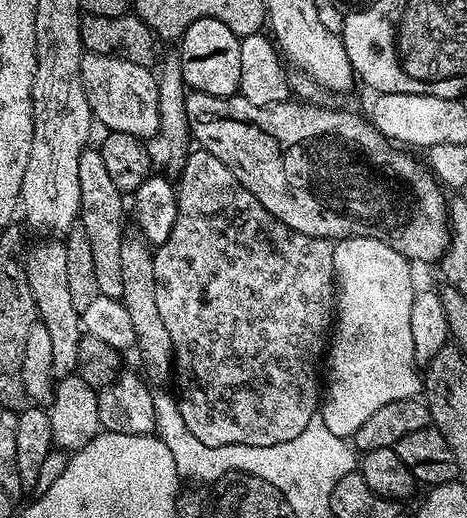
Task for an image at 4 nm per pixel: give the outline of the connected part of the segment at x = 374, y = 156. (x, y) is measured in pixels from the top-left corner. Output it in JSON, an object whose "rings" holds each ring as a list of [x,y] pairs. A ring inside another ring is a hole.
{"rings":[[[192,90],[186,95],[185,113],[187,114],[189,133],[193,136],[193,139],[196,138],[201,143],[199,145],[206,152],[219,158],[220,162],[224,162],[224,166],[228,166],[228,170],[232,170],[232,174],[236,174],[238,181],[276,219],[284,222],[292,230],[296,230],[305,236],[315,236],[321,240],[329,240],[331,242],[347,240],[353,236],[367,236],[392,246],[392,250],[396,250],[411,262],[423,260],[424,263],[430,264],[433,260],[434,263],[441,261],[442,255],[446,252],[446,247],[450,245],[450,226],[448,223],[448,208],[444,200],[442,204],[443,189],[440,187],[439,181],[425,167],[422,169],[412,157],[405,156],[402,152],[397,152],[394,149],[395,145],[387,140],[365,115],[362,115],[362,117],[357,116],[354,112],[341,112],[338,108],[317,108],[314,104],[294,103],[271,104],[270,107],[265,108],[264,106],[256,106],[252,102],[248,102],[248,98],[244,98],[240,94],[211,96],[210,94],[204,94],[202,91]]]}

